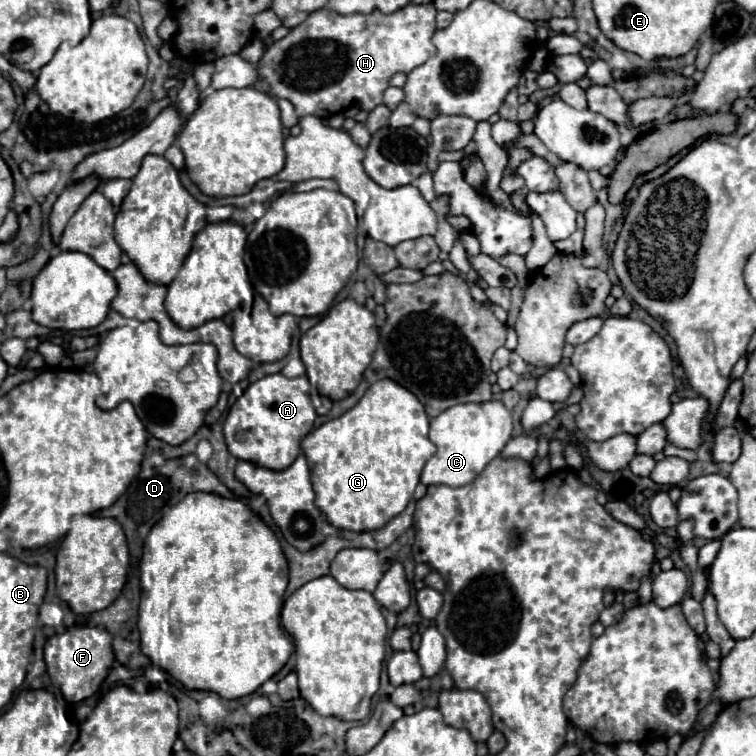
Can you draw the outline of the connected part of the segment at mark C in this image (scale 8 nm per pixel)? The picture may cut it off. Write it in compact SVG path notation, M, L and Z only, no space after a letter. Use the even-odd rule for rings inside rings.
M502 401L454 405L452 409L446 409L438 417L430 419L430 441L438 447L438 451L424 465L420 481L424 485L468 485L474 475L478 475L494 457L500 455L510 437L512 415Z

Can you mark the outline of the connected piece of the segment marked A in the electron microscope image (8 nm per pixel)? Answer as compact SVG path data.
M274 373L254 381L226 415L224 439L228 451L240 461L250 461L266 469L282 471L290 467L300 453L302 439L310 433L316 419L308 389L310 383L306 375L288 379Z

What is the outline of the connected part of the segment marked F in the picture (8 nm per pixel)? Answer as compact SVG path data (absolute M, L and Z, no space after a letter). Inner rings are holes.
M68 627L60 635L52 635L44 647L46 659L46 673L50 675L52 683L60 687L60 691L68 703L80 703L92 697L100 683L106 679L108 671L115 664L112 650L112 635L100 627Z

